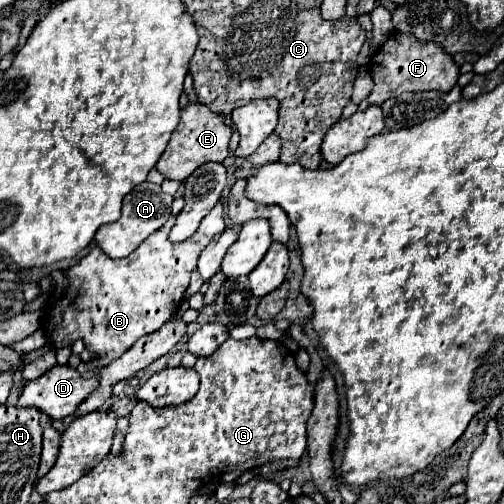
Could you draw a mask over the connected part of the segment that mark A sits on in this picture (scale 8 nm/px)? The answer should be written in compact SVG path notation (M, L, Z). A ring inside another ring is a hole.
M148 181L136 185L136 189L132 189L126 197L124 197L124 205L122 205L122 215L118 221L102 225L96 231L96 243L98 247L112 259L120 259L120 257L128 257L148 235L152 235L156 229L160 229L168 217L170 217L170 207L172 207L172 195L162 193L160 185L152 185Z

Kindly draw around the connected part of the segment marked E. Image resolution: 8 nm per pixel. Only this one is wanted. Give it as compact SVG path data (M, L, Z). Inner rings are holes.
M188 103L186 107L182 107L180 111L180 123L176 127L176 131L170 137L170 143L166 147L166 151L162 153L162 157L156 163L156 169L166 177L166 179L176 179L176 181L184 181L194 169L198 169L198 165L204 165L208 161L218 161L222 163L230 151L228 151L228 143L230 143L230 127L226 127L224 117L218 113L212 113L208 107L204 107L202 103Z

